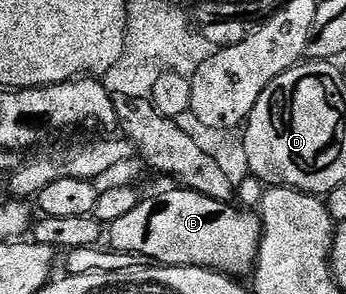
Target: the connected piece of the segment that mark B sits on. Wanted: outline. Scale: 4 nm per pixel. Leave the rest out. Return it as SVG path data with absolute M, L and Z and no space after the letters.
M172 186L169 192L161 196L141 199L140 204L131 210L130 214L118 218L107 229L106 236L112 239L111 247L118 252L132 252L136 256L150 258L157 265L174 268L215 268L233 278L244 278L256 267L256 256L260 252L260 238L262 235L262 221L259 215L241 210L231 203L215 201L202 193L189 188Z

